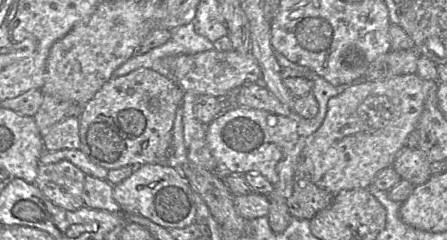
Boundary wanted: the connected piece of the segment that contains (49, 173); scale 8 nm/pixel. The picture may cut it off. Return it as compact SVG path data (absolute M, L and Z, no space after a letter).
M69 161L39 165L37 188L55 206L77 211L85 206L83 190L86 175Z

